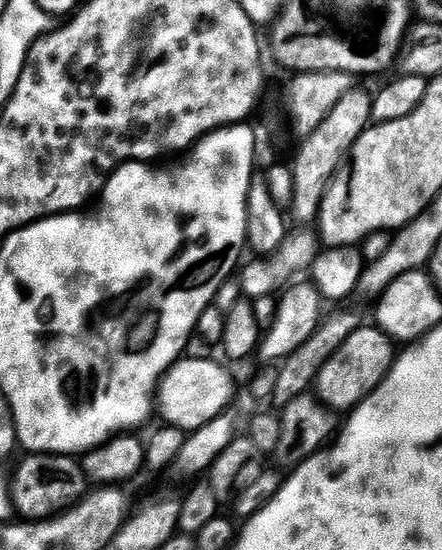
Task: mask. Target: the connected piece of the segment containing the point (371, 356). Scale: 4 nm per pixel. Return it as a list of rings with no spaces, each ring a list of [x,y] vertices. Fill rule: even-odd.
[[[363,326],[357,328],[350,337],[328,358],[328,362],[318,371],[316,389],[318,388],[317,399],[327,404],[330,408],[335,408],[341,414],[349,413],[358,407],[358,404],[366,396],[380,386],[380,382],[390,372],[390,367],[394,365],[396,359],[395,345],[390,338],[377,326]]]

